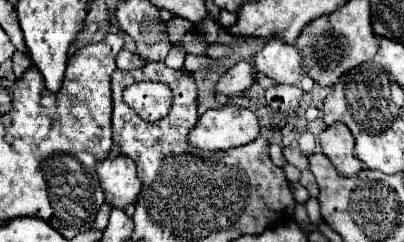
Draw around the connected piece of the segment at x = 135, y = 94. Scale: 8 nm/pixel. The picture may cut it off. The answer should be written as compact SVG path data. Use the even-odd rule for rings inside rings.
M139 82L139 84L131 84L125 90L123 98L143 120L155 122L161 120L171 110L173 92L165 84Z

